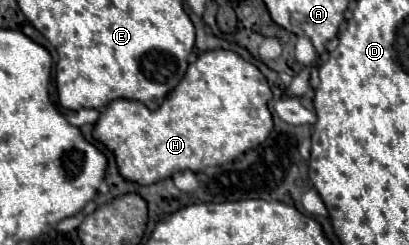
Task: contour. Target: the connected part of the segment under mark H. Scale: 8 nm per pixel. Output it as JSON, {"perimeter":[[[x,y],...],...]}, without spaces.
{"perimeter":[[[211,50],[201,54],[183,76],[181,84],[169,92],[161,108],[149,110],[143,104],[131,100],[113,100],[101,110],[101,116],[93,128],[93,138],[109,148],[115,156],[119,174],[135,184],[155,184],[171,178],[175,172],[203,172],[209,166],[219,166],[241,156],[245,150],[259,146],[273,130],[273,118],[267,108],[271,90],[265,76],[239,54],[229,50]]]}

